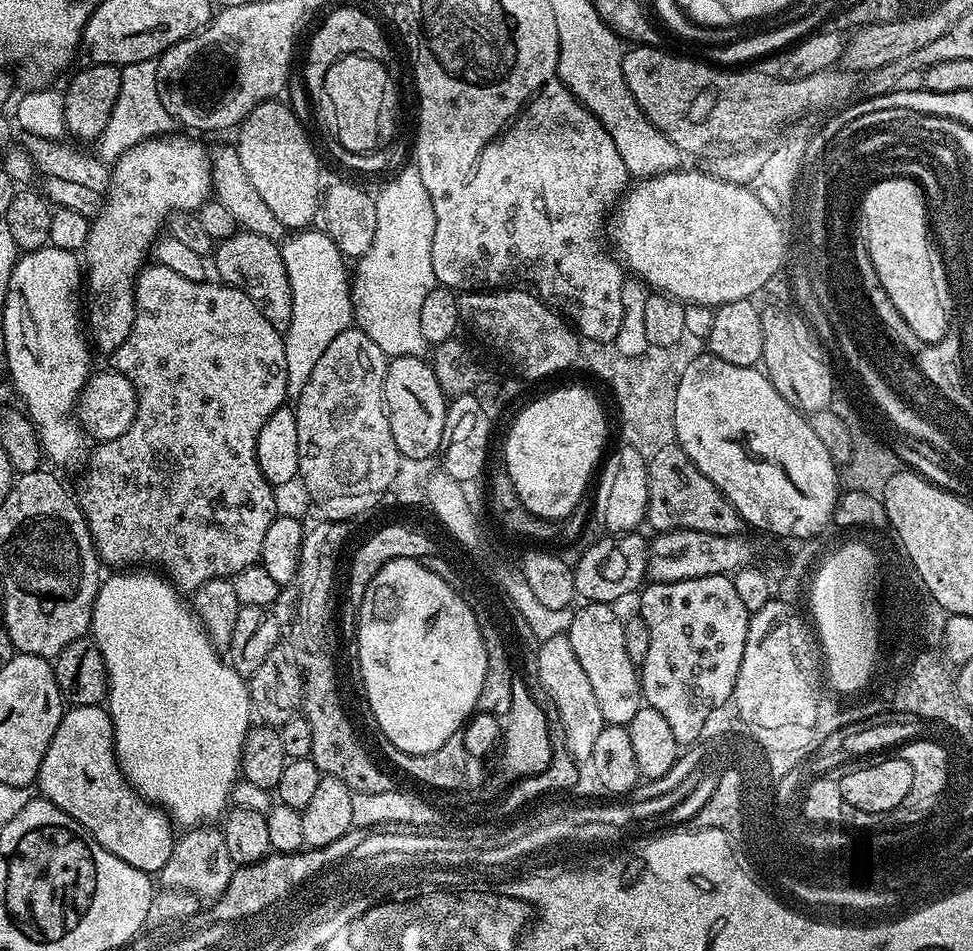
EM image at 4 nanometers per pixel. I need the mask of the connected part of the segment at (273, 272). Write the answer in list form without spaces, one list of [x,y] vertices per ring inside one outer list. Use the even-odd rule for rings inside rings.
[[[243,230],[236,231],[233,236],[219,241],[214,248],[216,272],[221,281],[230,288],[242,290],[266,314],[270,326],[286,330],[292,317],[292,291],[290,278],[286,274],[284,253],[281,245],[262,234],[254,234]]]

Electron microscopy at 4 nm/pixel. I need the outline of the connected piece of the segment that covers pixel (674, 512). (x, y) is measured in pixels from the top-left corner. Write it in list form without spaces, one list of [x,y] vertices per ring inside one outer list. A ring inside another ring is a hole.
[[[673,442],[655,449],[647,457],[648,461],[648,514],[646,517],[647,527],[652,527],[653,533],[670,532],[676,529],[682,531],[702,531],[706,534],[739,536],[745,531],[744,520],[734,510],[734,506],[723,494],[690,462],[690,458],[683,452],[680,445]]]

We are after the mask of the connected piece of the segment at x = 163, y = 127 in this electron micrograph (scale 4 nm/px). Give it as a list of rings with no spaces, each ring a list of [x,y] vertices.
[[[156,60],[127,64],[121,69],[119,94],[114,110],[107,120],[106,130],[98,137],[98,156],[105,162],[114,162],[126,150],[138,146],[142,141],[171,133],[175,124],[158,96]]]

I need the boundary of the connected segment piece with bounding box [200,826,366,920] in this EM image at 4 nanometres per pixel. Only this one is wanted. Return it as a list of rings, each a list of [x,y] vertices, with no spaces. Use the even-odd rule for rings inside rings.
[[[353,826],[342,838],[330,842],[330,846],[321,848],[305,847],[299,852],[272,852],[264,859],[237,867],[222,895],[215,897],[212,904],[202,911],[200,920],[231,919],[245,914],[267,913],[271,904],[276,904],[291,888],[307,882],[311,876],[319,877],[325,870],[331,869],[342,860],[349,859],[356,847],[363,845],[366,832],[363,828]]]

